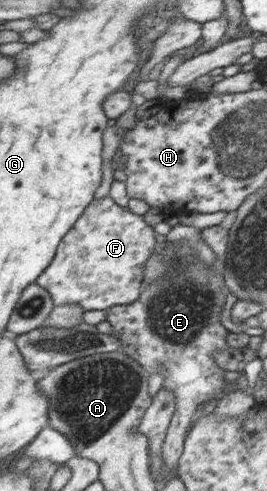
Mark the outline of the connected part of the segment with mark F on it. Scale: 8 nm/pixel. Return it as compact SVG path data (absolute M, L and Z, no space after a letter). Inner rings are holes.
M109 195L94 198L35 282L52 296L53 305L79 305L86 312L128 305L141 295L145 263L156 244L156 233L143 216L117 205Z

